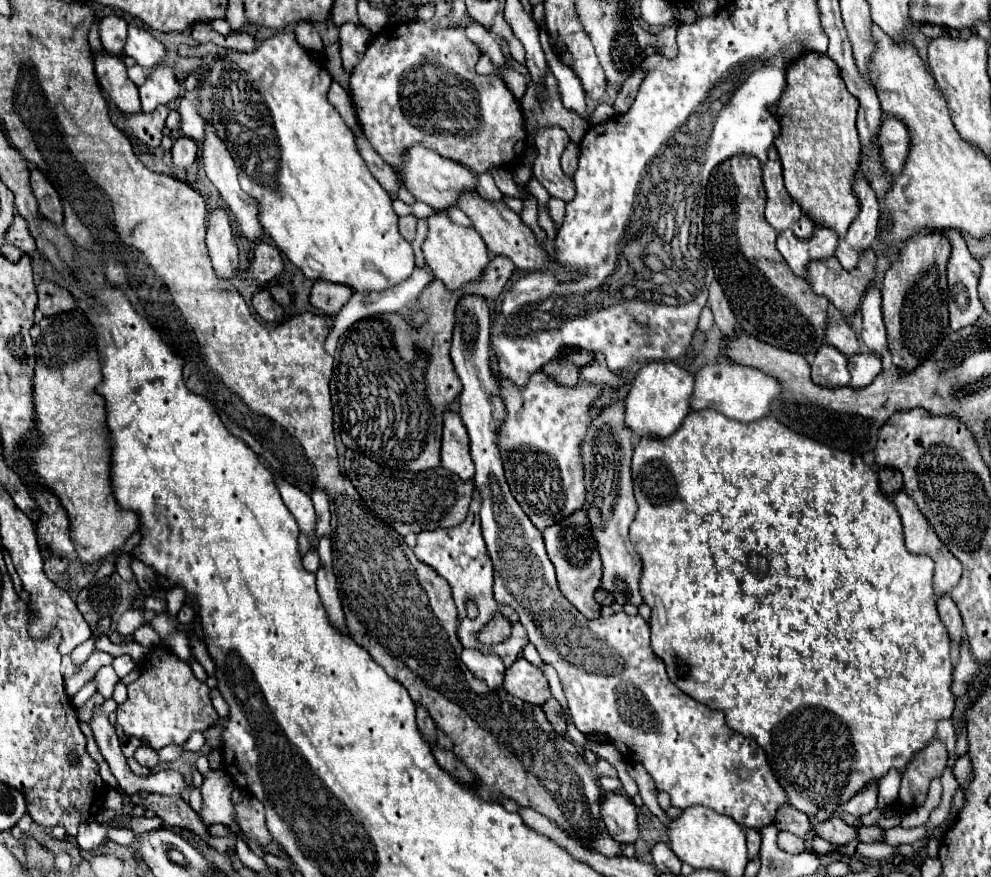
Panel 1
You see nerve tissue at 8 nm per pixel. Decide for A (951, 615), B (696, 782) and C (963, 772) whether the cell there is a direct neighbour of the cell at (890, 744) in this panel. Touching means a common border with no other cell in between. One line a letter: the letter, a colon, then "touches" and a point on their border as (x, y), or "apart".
A: touches (942, 621)
B: touches (716, 710)
C: apart

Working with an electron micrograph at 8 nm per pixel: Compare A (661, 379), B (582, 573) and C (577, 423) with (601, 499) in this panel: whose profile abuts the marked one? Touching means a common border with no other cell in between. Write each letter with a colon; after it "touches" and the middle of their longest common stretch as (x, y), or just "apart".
A: touches (624, 423)
B: touches (595, 543)
C: touches (584, 463)

